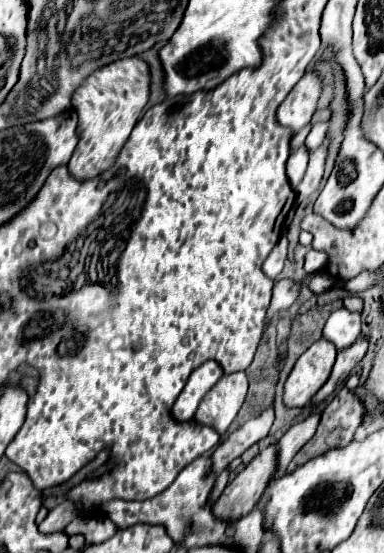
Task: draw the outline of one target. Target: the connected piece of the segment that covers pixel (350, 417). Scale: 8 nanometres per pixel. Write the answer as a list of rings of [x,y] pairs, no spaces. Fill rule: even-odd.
[[[343,387],[323,409],[317,433],[309,439],[309,443],[303,445],[299,455],[295,455],[287,471],[291,473],[293,469],[307,463],[311,457],[323,455],[333,447],[345,447],[347,443],[351,443],[355,429],[361,425],[361,415],[363,403],[357,399],[355,393]]]

